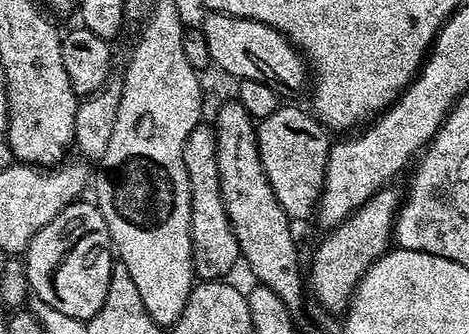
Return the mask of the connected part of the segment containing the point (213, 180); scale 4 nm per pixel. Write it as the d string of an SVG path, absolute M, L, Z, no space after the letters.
M212 125L194 128L183 144L183 164L187 164L187 180L191 188L191 244L193 245L193 273L201 280L221 280L239 262L241 249L235 240L227 208L219 188L219 160L217 159L217 131Z

